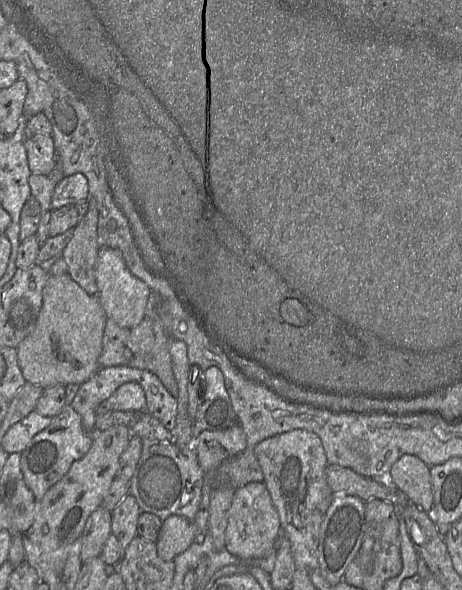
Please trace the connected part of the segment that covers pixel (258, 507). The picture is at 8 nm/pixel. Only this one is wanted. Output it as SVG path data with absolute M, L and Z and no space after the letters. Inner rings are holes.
M263 482L249 483L234 492L233 501L228 512L228 525L225 533L225 549L231 556L244 563L249 561L260 562L271 551L275 551L281 534L278 512Z

